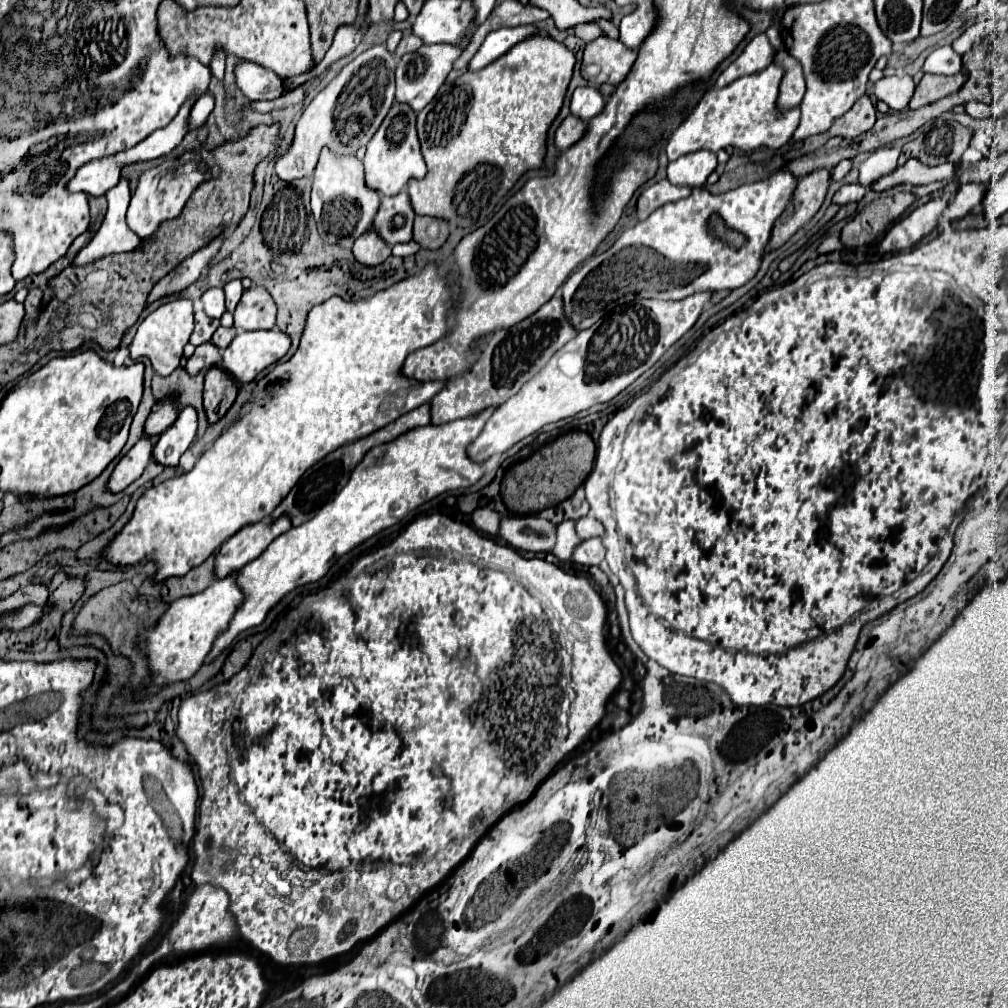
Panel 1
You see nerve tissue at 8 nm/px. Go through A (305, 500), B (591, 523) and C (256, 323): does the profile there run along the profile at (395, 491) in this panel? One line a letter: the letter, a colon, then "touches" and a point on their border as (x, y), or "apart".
A: touches (355, 466)
B: apart
C: apart

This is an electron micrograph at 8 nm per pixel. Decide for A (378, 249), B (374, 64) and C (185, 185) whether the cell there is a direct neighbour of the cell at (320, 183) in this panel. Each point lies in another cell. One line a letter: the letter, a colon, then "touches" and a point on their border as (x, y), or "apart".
A: touches (362, 233)
B: touches (334, 150)
C: apart

